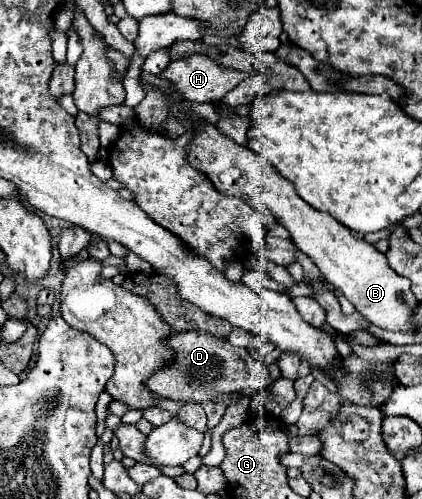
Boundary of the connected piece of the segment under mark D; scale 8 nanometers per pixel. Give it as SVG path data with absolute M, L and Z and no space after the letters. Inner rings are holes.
M180 332L172 334L172 338L166 340L172 350L176 350L176 358L170 366L164 370L158 370L146 384L148 390L180 402L210 402L216 394L228 394L228 392L254 392L254 390L266 390L274 378L270 376L268 368L262 360L256 360L250 356L248 350L232 346L224 338L216 338L206 332Z

